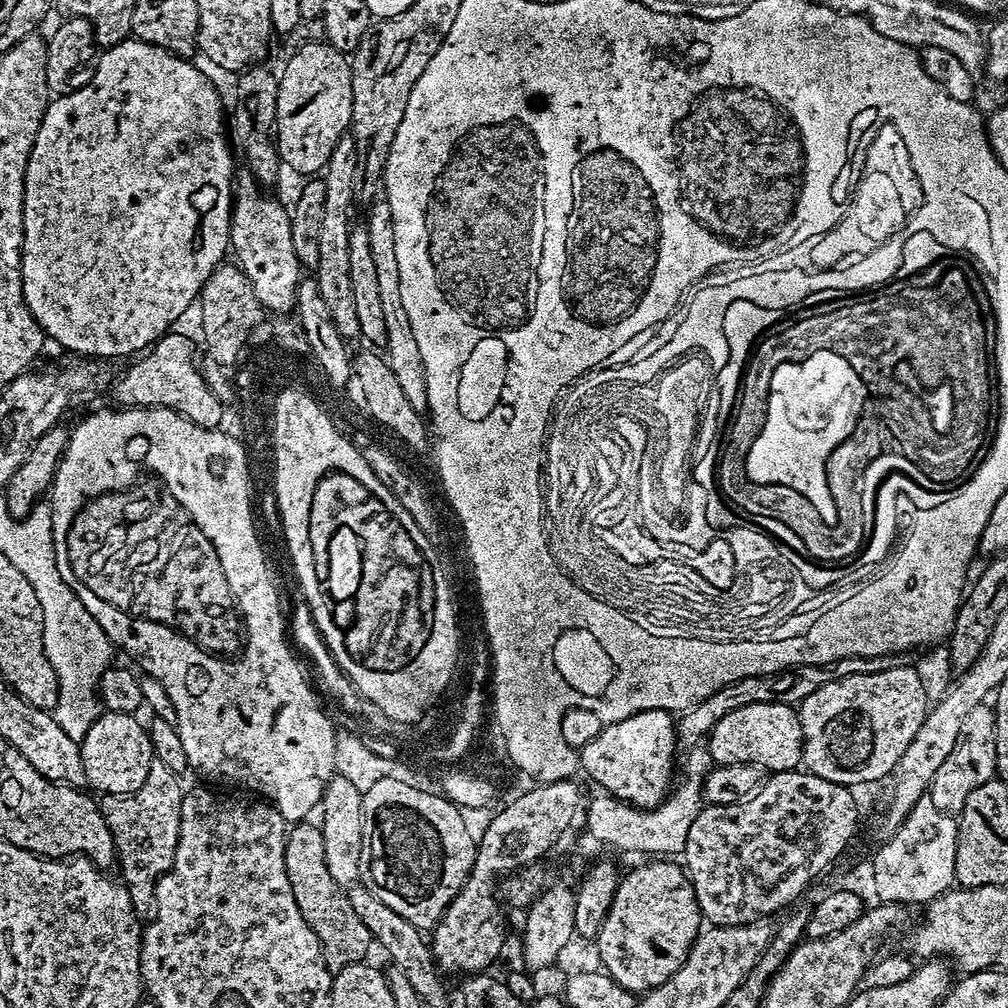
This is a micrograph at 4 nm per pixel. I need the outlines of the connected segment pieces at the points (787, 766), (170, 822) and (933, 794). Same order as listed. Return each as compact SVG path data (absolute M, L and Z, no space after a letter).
M758 702L730 710L730 714L714 726L706 745L717 765L756 764L769 773L799 769L804 759L799 711L793 705L778 702Z
M153 759L150 766L150 774L146 774L146 782L138 786L125 796L105 795L100 804L102 818L106 818L106 826L110 826L110 834L114 838L118 869L124 875L122 885L129 892L130 902L133 909L140 918L148 918L156 910L156 887L159 886L159 879L171 869L175 858L175 851L179 842L179 818L180 807L184 801L185 789L180 788L181 777L170 766L165 766L161 760Z
M987 703L974 706L970 714L966 714L966 722L962 722L962 730L958 734L958 742L954 742L954 750L946 757L946 762L938 766L938 774L934 774L928 785L927 795L942 810L942 814L956 818L966 806L966 798L983 788L996 776L996 709Z

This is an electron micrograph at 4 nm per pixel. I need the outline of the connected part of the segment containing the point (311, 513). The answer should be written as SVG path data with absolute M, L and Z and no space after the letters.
M328 468L324 474L318 476L318 480L314 482L312 494L310 494L310 504L308 504L306 538L314 538L314 542L308 542L308 544L316 544L316 546L328 540L326 552L340 550L340 542L344 542L344 546L350 546L350 552L358 548L358 554L366 556L366 532L362 534L362 528L368 530L366 520L362 522L362 518L350 518L350 516L344 518L344 514L366 514L366 512L370 514L386 500L380 496L378 487L360 482L352 476L354 474L344 468Z

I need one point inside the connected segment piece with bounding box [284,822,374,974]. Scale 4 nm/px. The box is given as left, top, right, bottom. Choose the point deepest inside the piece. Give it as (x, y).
(344, 940)

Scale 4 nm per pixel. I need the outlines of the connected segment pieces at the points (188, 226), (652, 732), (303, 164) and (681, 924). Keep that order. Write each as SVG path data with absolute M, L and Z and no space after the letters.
M135 38L123 40L105 47L99 53L92 84L84 84L76 89L73 87L57 95L49 103L42 118L42 126L38 130L38 138L34 138L24 179L24 245L20 255L22 290L26 306L30 306L30 314L34 314L45 337L51 343L53 340L61 344L65 353L89 358L132 358L143 353L175 325L172 323L191 304L193 307L197 303L210 274L214 274L225 263L227 256L224 255L229 255L232 242L234 148L226 131L226 108L224 112L220 92L208 81L207 74L199 72L192 63L191 59L162 50L162 46L154 46Z
M646 710L626 718L622 722L608 722L603 725L601 732L586 747L579 749L578 764L590 779L596 784L601 784L607 795L616 797L617 800L631 804L636 809L654 809L668 799L669 793L674 788L674 773L678 768L678 741L676 739L677 721L673 713L658 710Z
M317 42L302 46L302 50L291 53L284 64L284 73L278 79L278 130L276 145L280 163L285 169L293 168L304 178L312 178L323 173L328 167L328 159L334 146L349 131L352 123L352 65L345 53L332 48L327 42Z
M652 858L647 862L649 864L640 864L633 872L625 871L619 877L609 912L594 939L595 948L600 952L603 971L612 976L618 986L633 994L650 992L670 979L680 969L682 962L686 962L692 944L702 931L700 903L687 871L679 863L671 864L673 861L668 858Z

